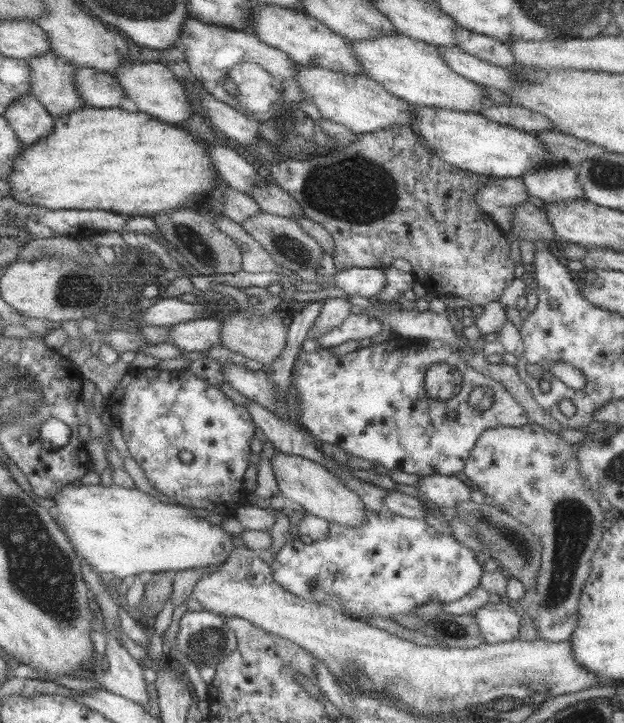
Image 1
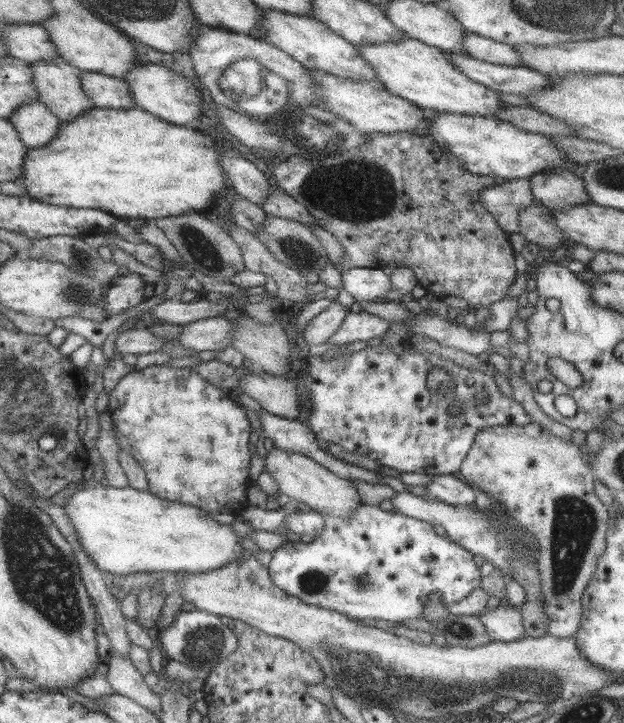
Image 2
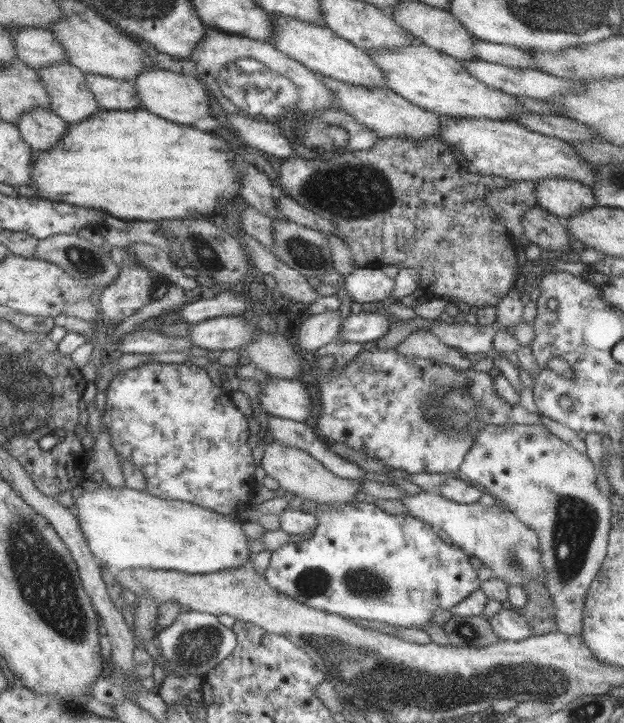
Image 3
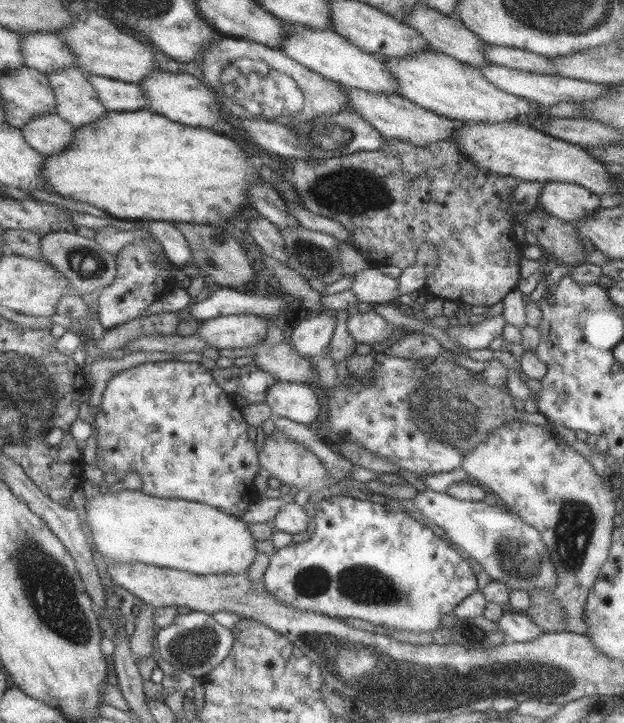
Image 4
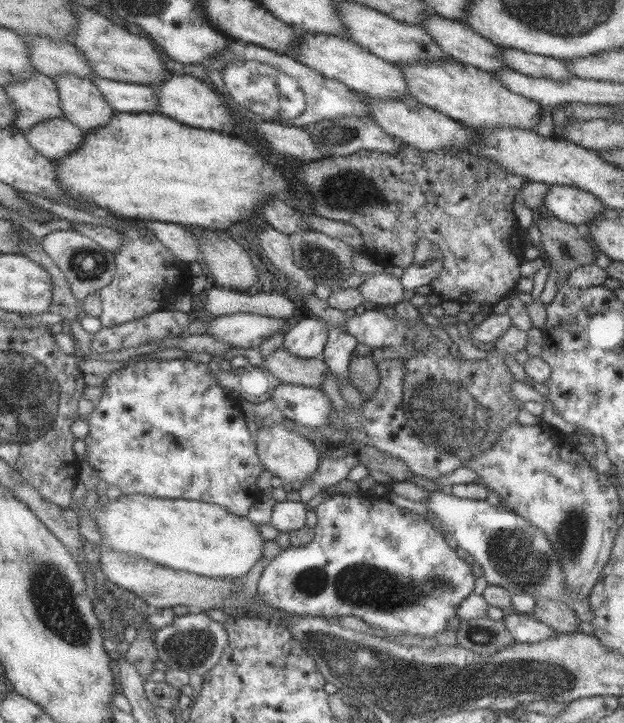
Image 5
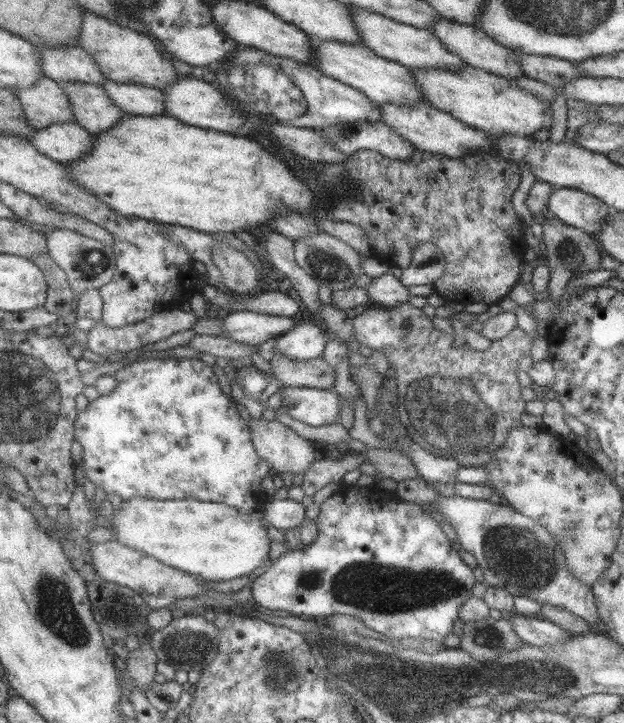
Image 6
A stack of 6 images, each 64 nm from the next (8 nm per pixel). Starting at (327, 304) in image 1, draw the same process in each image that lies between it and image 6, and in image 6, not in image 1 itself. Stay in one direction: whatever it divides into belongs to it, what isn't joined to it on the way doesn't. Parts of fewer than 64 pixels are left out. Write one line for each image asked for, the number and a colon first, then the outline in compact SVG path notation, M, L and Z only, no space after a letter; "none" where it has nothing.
2: M331 300L329 306L325 306L323 312L319 312L303 330L303 340L307 344L325 344L345 322L347 308L339 304L339 300Z
3: M323 312L317 316L309 316L297 334L299 346L305 350L317 350L329 342L335 342L339 328L341 328L341 312Z
4: M311 316L301 320L293 334L291 344L303 358L321 358L321 350L331 344L331 336L335 330L335 316Z
5: M313 316L303 318L285 334L283 348L287 348L291 354L295 354L303 360L305 358L321 358L329 330L331 328L325 320L319 320Z
6: M317 320L301 322L277 338L275 352L281 352L283 356L291 360L299 360L299 362L313 360L321 356L325 338L327 336L325 336L325 328L321 322Z

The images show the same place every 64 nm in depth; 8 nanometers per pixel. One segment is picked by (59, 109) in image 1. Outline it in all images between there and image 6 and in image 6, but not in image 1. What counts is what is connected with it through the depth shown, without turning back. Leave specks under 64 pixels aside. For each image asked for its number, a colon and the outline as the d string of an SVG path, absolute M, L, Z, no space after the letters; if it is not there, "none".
2: M47 58L47 60L37 60L31 62L31 78L35 84L35 92L37 92L37 102L45 104L49 108L49 112L53 116L57 116L59 120L73 120L79 114L95 108L95 104L89 100L87 94L83 94L81 90L81 70L75 68L73 64L69 64L63 58Z
3: M67 60L35 70L49 96L49 110L67 124L81 122L85 120L85 116L99 112L93 92L89 92L85 84L85 72L81 72Z
4: M57 68L45 72L55 94L55 114L59 114L73 128L99 120L107 108L97 100L97 90L89 84L81 68Z
5: M69 72L53 78L53 82L57 86L63 120L69 120L83 132L109 124L115 110L105 102L99 88L91 80Z
6: M65 80L61 82L61 88L69 100L73 122L85 128L89 134L109 130L113 124L117 124L117 120L125 116L125 112L113 104L101 86Z

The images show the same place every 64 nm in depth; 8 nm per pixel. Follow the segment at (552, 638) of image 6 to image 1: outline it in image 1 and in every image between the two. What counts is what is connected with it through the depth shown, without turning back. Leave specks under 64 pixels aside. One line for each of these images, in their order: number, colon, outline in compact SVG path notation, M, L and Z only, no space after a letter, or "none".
1: M501 600L499 604L487 602L467 616L475 618L475 624L483 636L483 644L503 644L519 638L521 616L507 600Z
2: M501 602L497 608L491 608L491 610L485 608L477 616L485 626L485 632L491 638L491 642L513 642L525 636L523 616L519 608L513 608L505 602Z
3: M503 606L487 622L499 640L519 642L519 640L525 640L531 636L531 630L529 630L529 624L525 622L525 618L519 614L519 610L511 608L511 606Z
4: M509 608L503 610L501 618L495 624L497 624L497 630L511 642L527 642L543 634L539 626L529 620L529 616L525 616L523 612L509 610Z
5: M509 614L501 618L507 632L511 634L513 642L519 644L535 644L541 642L553 634L557 634L553 628L547 628L547 624L541 624L539 620L535 620L531 614Z

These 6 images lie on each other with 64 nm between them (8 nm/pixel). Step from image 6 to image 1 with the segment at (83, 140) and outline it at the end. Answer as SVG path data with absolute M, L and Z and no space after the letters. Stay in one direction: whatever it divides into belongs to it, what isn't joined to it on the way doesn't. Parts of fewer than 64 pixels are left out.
M33 94L17 96L17 100L13 100L5 110L3 118L13 128L21 146L43 140L51 132L55 122L55 118L45 110L45 106Z

